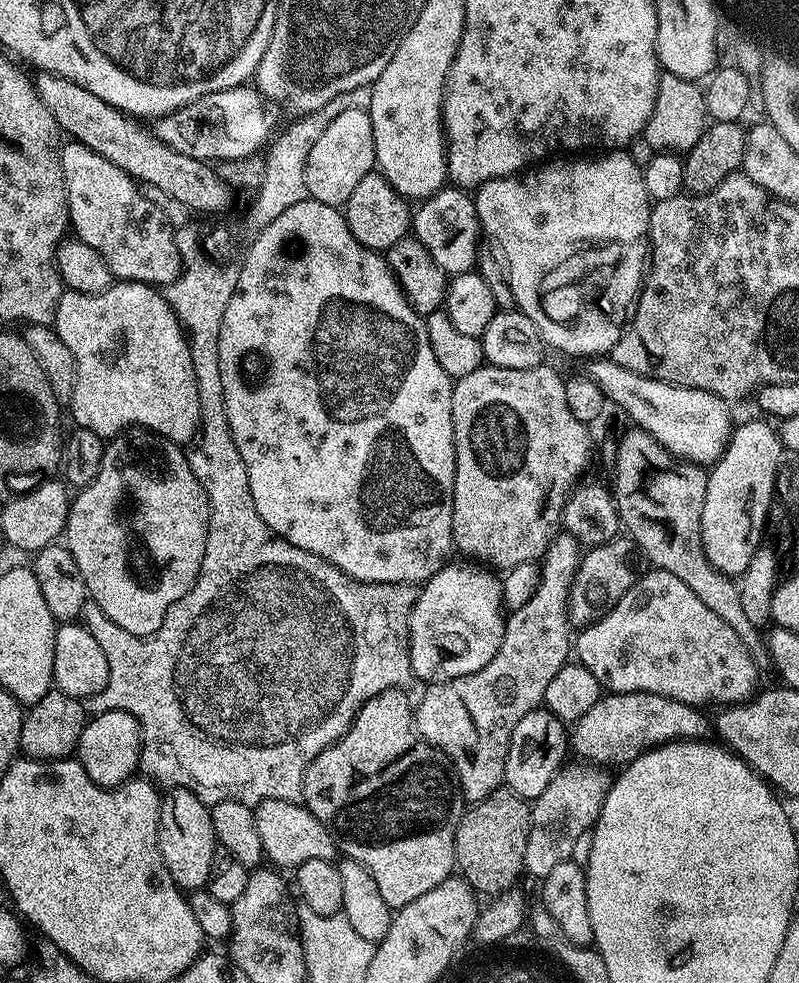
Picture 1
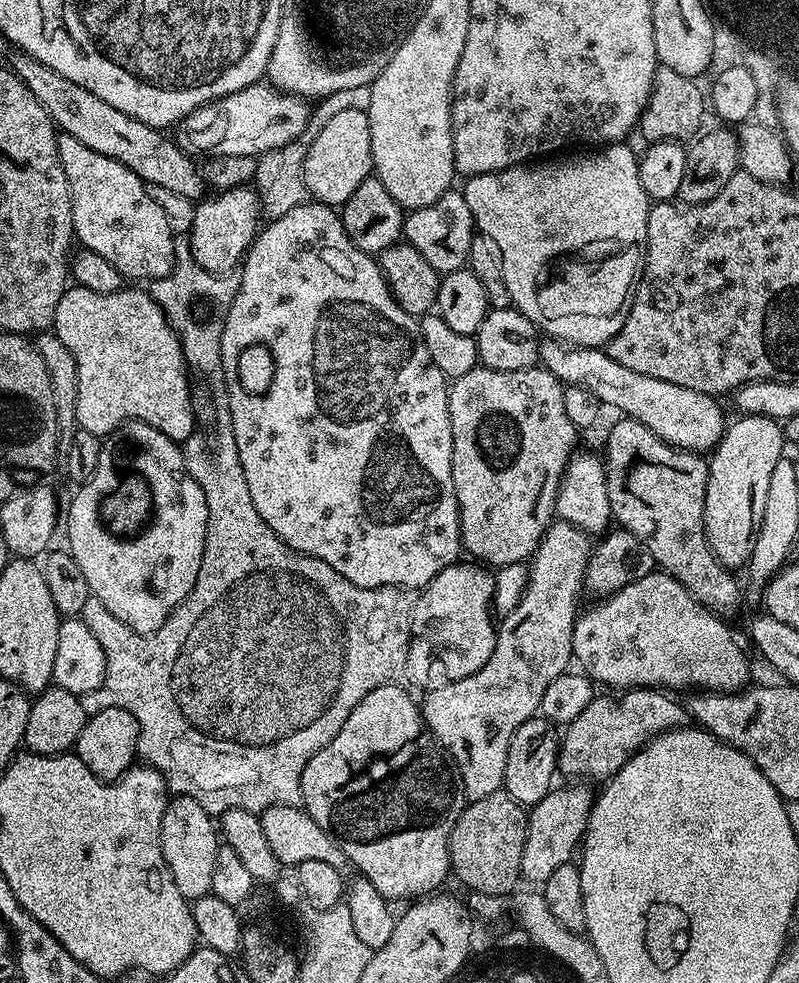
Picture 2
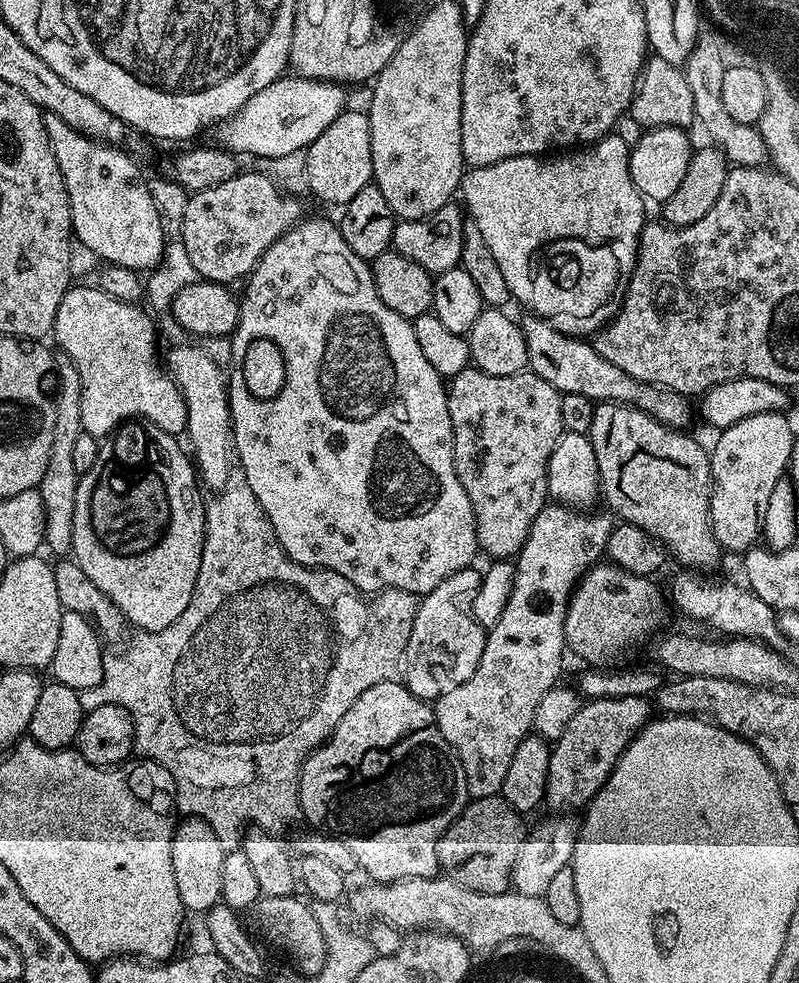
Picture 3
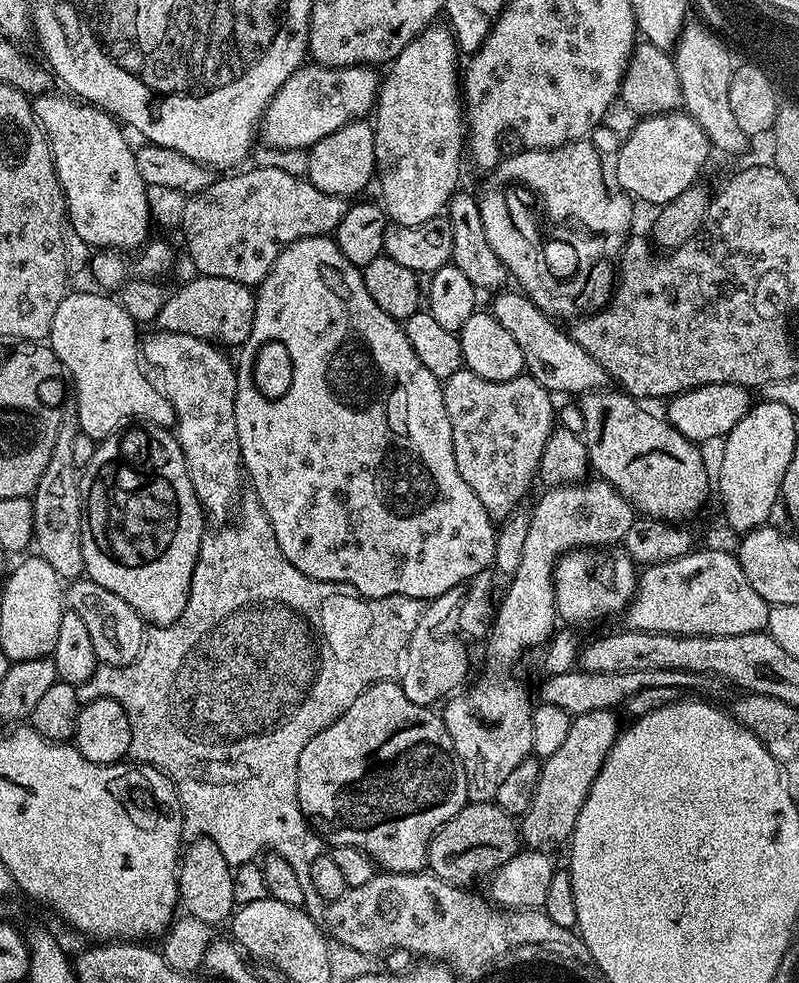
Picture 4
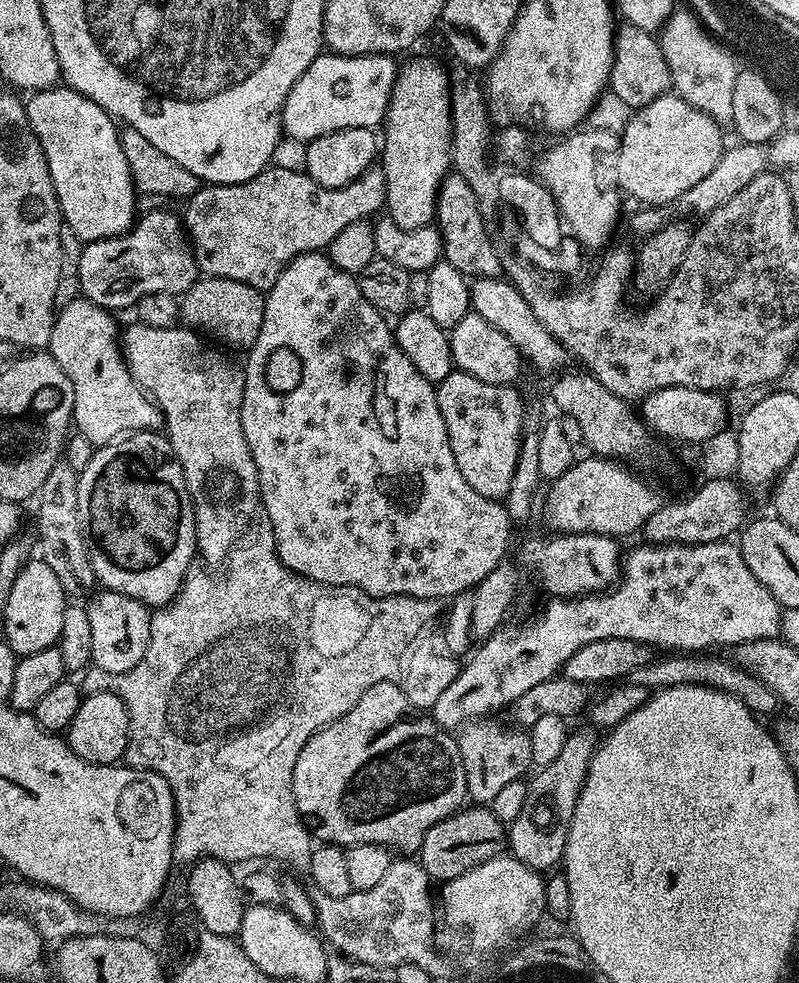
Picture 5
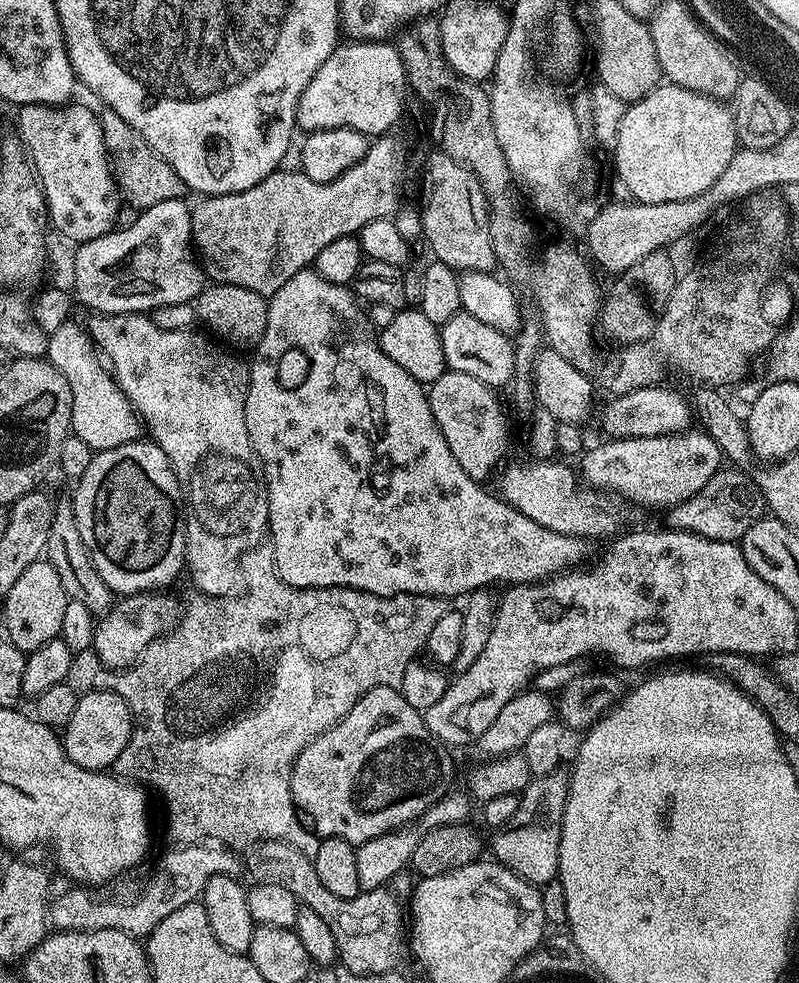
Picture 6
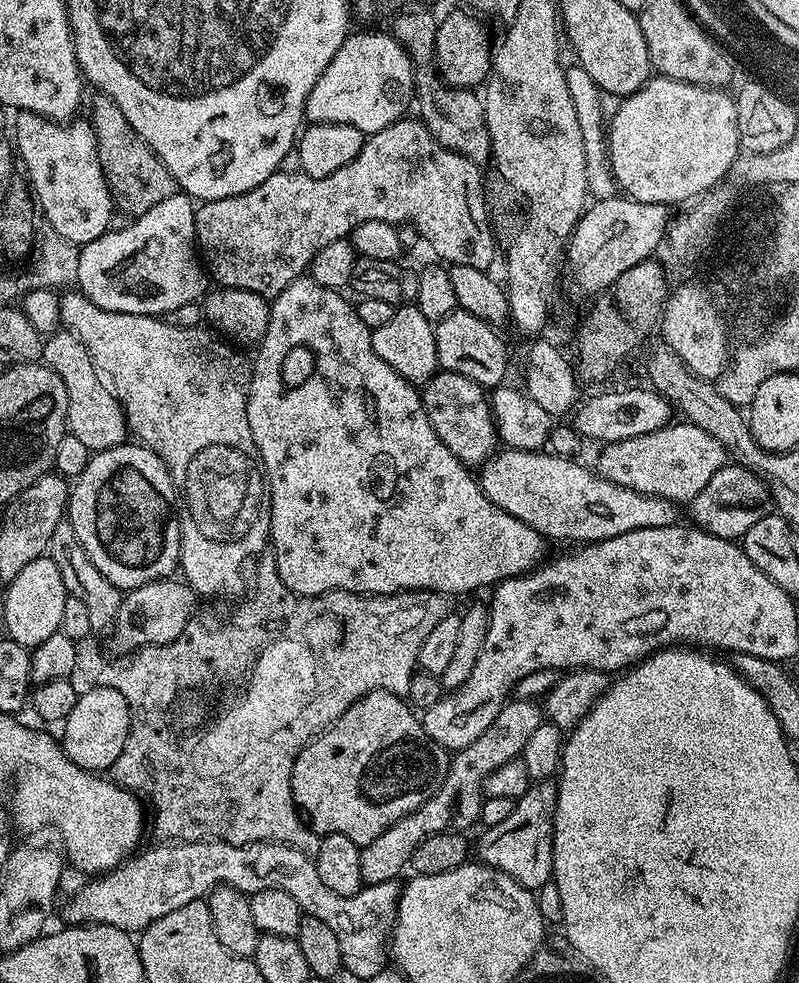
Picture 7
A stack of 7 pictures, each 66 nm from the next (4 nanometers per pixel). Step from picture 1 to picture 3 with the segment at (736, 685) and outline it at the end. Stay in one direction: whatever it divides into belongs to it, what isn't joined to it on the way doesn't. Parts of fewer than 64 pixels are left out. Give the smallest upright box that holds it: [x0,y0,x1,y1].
[564,562,660,666]

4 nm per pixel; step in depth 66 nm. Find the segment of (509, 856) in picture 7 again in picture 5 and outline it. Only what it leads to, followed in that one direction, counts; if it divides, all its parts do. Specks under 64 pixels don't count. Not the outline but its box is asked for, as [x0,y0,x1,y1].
[506,726,598,874]

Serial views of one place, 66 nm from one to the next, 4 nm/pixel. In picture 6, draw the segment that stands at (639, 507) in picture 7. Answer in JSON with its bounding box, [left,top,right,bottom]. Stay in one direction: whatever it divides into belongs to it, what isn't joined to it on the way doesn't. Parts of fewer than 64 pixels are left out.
[502,462,617,538]

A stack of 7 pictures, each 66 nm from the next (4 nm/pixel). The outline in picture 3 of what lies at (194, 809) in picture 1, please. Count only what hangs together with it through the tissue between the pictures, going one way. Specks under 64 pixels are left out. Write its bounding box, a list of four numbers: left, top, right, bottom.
[172,815,226,914]

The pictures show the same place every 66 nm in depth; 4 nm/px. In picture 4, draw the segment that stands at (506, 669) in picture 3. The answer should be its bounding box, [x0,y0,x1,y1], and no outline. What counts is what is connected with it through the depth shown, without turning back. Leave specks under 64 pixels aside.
[442,478,638,802]

